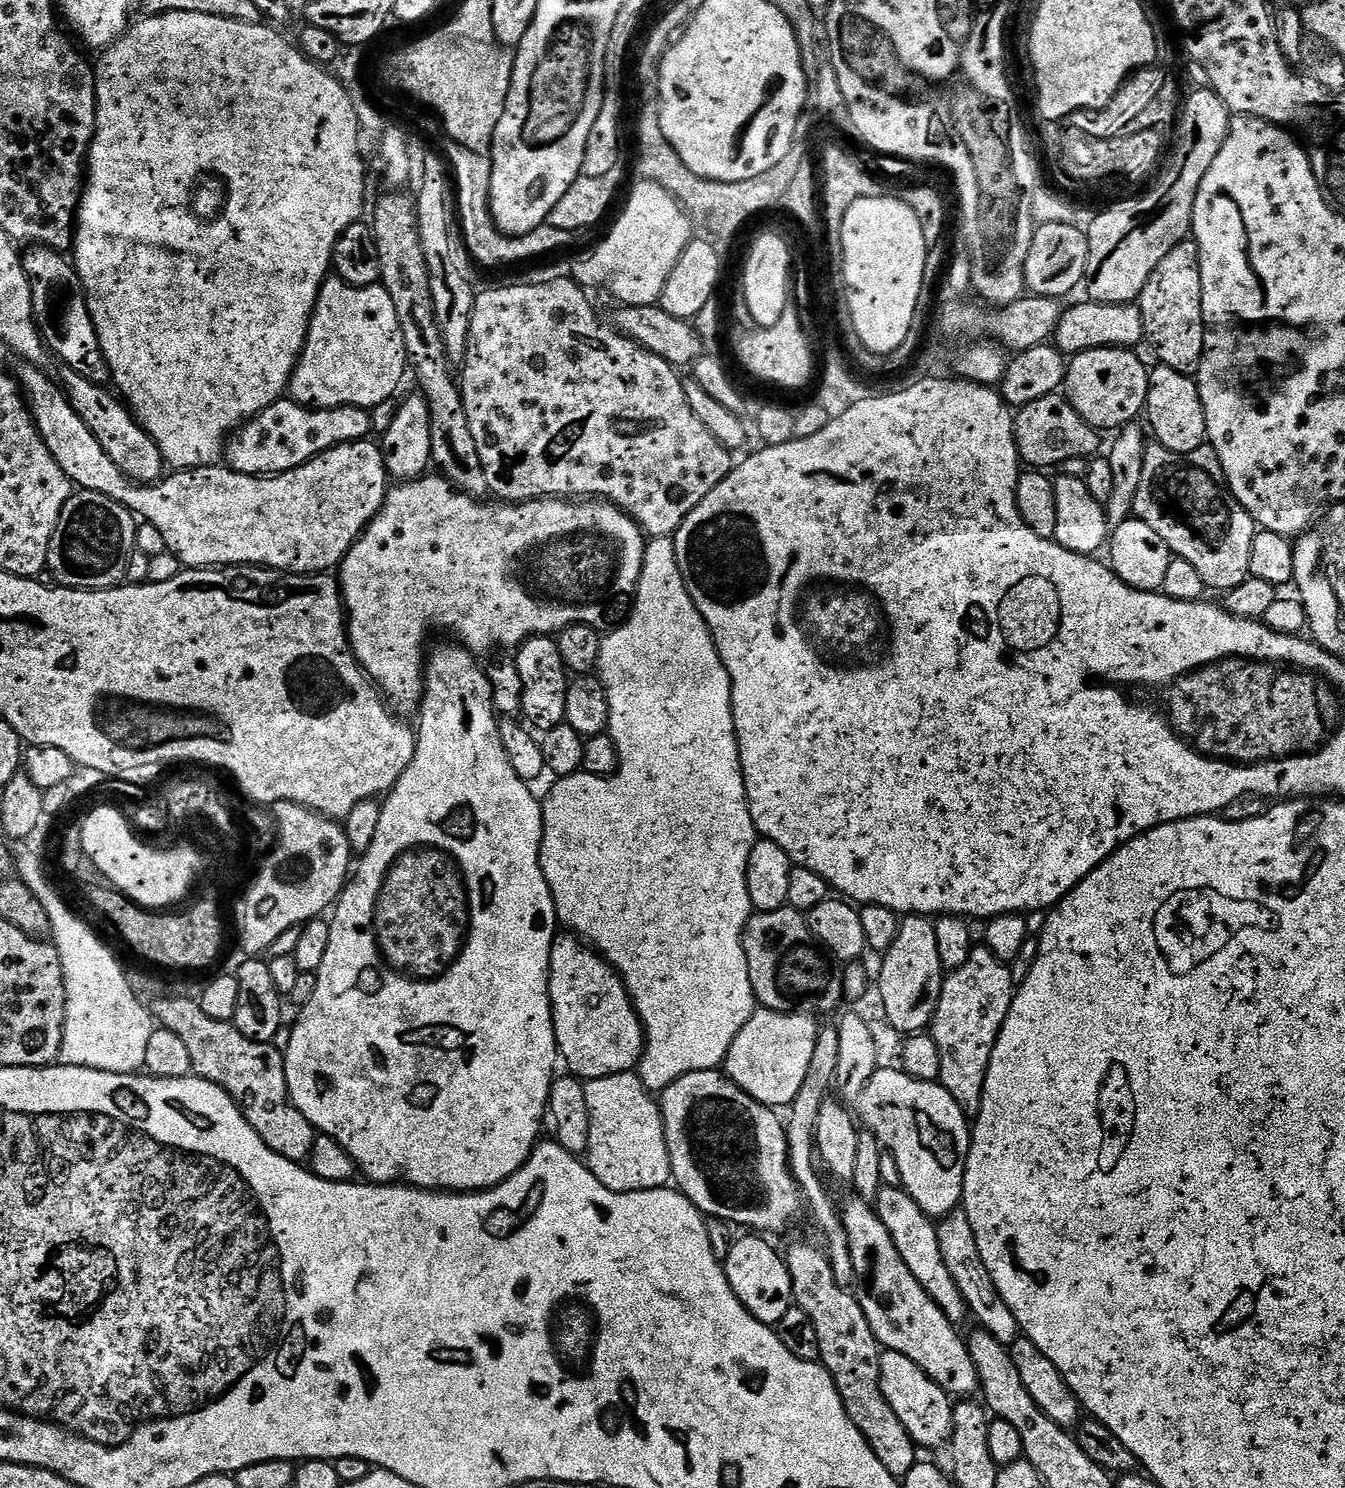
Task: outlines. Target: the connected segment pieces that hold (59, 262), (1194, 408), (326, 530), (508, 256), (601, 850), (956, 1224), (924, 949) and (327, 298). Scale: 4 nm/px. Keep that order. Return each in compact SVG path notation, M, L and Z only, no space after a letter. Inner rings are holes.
M34 244L22 252L24 269L32 280L32 301L36 323L47 344L49 353L65 365L65 369L82 374L90 382L107 385L112 378L103 348L98 340L98 330L88 309L88 296L76 272L75 263L65 253L58 252L47 244Z
M1156 366L1151 369L1148 373L1148 402L1146 405L1146 420L1148 416L1147 427L1150 429L1152 427L1152 432L1154 435L1155 443L1166 446L1166 450L1174 450L1174 454L1190 454L1190 450L1198 450L1199 448L1205 447L1206 441L1208 439L1208 431L1206 430L1206 414L1202 410L1202 398L1200 397L1200 391L1196 385L1195 379L1193 377L1182 374L1178 370L1170 370L1169 368L1163 366Z
M27 362L20 364L18 383L32 409L32 419L46 442L46 446L77 489L106 494L124 508L139 514L147 523L162 530L166 546L188 568L219 568L251 564L297 574L324 574L335 569L355 540L364 533L368 523L380 512L388 496L390 477L384 461L384 449L371 439L356 440L352 444L339 444L326 450L310 462L278 476L247 476L235 472L231 466L185 468L165 475L154 484L141 484L130 480L126 473L110 458L98 440L78 418L74 406L61 385L47 375L45 369Z
M474 153L472 158L468 156L466 166L472 168L472 176L462 180L462 202L454 202L455 211L458 213L460 232L464 236L466 247L469 254L481 269L504 268L507 264L524 264L531 261L528 255L528 240L523 240L521 236L508 236L497 228L492 221L491 207L484 205L488 199L488 187L492 181L492 162L488 156ZM460 213L460 216L459 216Z
M657 536L649 539L644 545L644 565L642 566L642 574L640 575L640 585L636 591L636 603L632 609L631 616L623 621L619 626L611 629L604 636L602 642L602 654L600 655L600 667L598 669L600 681L604 683L604 689L608 695L610 702L610 722L608 723L607 735L612 737L613 744L617 748L617 754L620 756L620 766L616 773L604 779L593 779L592 784L572 784L576 783L573 777L561 776L555 781L556 785L548 792L548 801L543 801L544 810L544 837L542 838L542 846L540 847L540 865L542 866L542 874L546 878L546 882L552 891L552 897L556 903L556 918L561 925L564 924L565 929L571 930L575 935L583 938L597 952L601 953L605 960L616 969L624 978L624 985L628 987L628 997L631 998L632 1004L636 1008L636 1012L640 1015L640 1022L644 1025L644 1056L640 1059L638 1065L638 1075L640 1081L648 1087L648 1091L653 1094L663 1093L665 1088L670 1087L674 1081L680 1076L685 1076L691 1072L710 1072L719 1069L724 1063L726 1054L730 1050L730 1046L734 1042L734 1038L738 1034L738 1030L742 1030L742 1026L746 1026L746 1022L757 1011L756 995L752 989L750 982L750 970L746 962L746 950L744 949L744 928L748 924L748 919L754 914L752 903L750 902L750 890L748 889L747 870L750 862L750 850L754 850L758 833L752 815L750 814L750 806L748 805L748 795L746 794L746 782L742 774L742 762L740 761L740 747L738 746L738 738L736 737L736 727L734 726L734 714L732 713L732 679L726 670L726 666L722 662L720 652L716 648L715 642L712 641L710 630L706 626L706 622L702 618L702 614L696 609L696 603L690 598L688 587L684 581L684 575L680 573L678 566L678 558L676 557L676 541L671 536Z
M963 1210L948 1213L936 1224L938 1242L942 1246L942 1262L946 1262L946 1270L958 1282L959 1292L969 1308L969 1313L981 1323L981 1329L992 1337L1010 1346L1019 1339L1020 1331L1013 1311L1006 1306L1004 1299L994 1286L994 1278L990 1278L990 1270L986 1270L986 1262L982 1262L982 1254L978 1251L978 1238L974 1238L974 1226L970 1226L970 1218Z
M908 914L900 921L900 933L894 946L883 953L882 972L878 987L882 992L886 1018L901 1034L923 1032L931 1025L936 1012L946 969L938 958L938 938L934 938L935 923L929 917Z
M329 278L320 288L316 308L312 311L308 337L292 375L290 396L305 408L354 406L371 410L397 395L404 380L404 368L406 372L408 367L408 351L398 322L398 310L394 310L394 298L390 298L383 283L352 288L339 278Z

